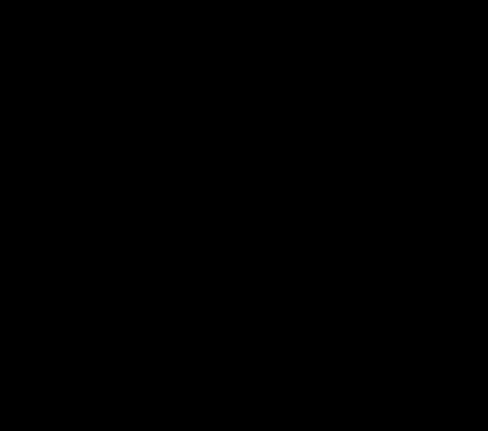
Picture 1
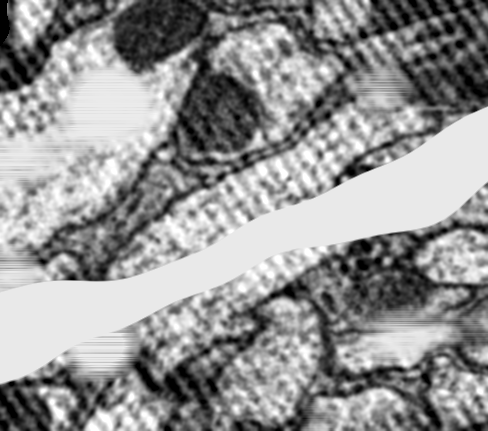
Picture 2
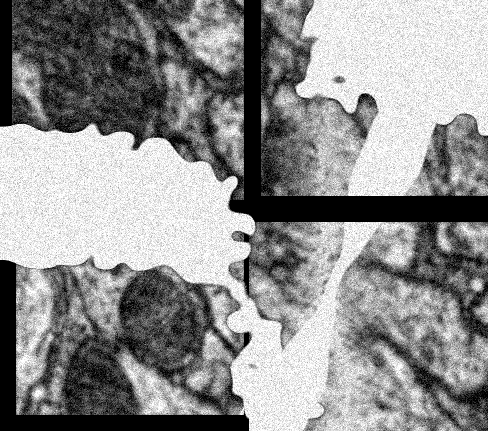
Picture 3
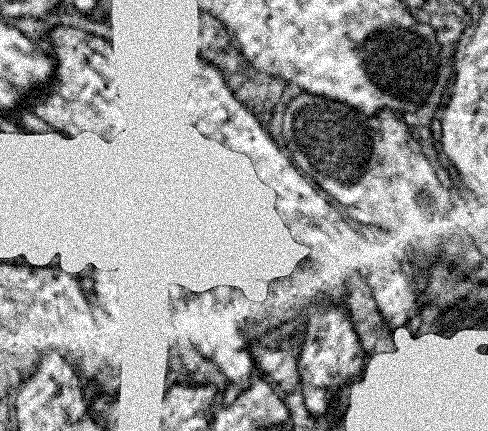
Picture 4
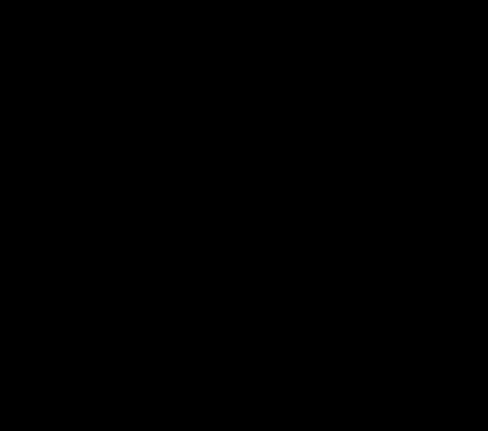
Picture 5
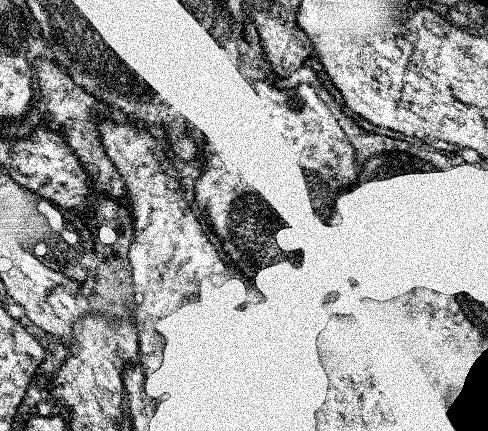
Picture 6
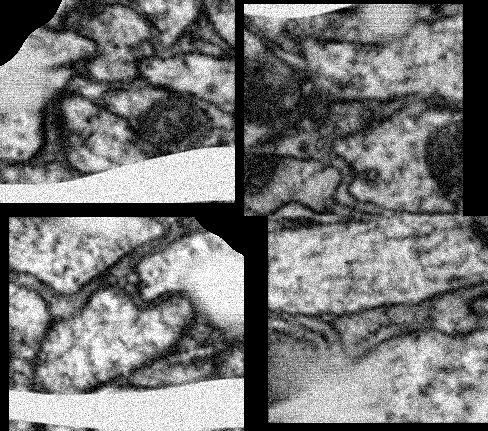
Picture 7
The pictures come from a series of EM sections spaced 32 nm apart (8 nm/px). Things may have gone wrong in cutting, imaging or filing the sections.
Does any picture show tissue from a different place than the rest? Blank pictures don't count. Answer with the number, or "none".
none

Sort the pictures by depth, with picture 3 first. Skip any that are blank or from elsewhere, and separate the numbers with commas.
3, 6, 4, 7, 2

